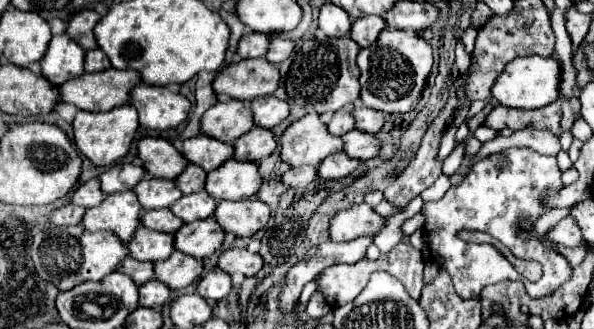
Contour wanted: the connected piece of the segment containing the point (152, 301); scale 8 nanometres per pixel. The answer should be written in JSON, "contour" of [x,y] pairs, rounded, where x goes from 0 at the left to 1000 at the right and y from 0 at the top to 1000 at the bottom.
{"contour":[[[251,851],[234,869],[234,912],[244,936],[268,936],[285,912],[285,875],[264,851]]]}

